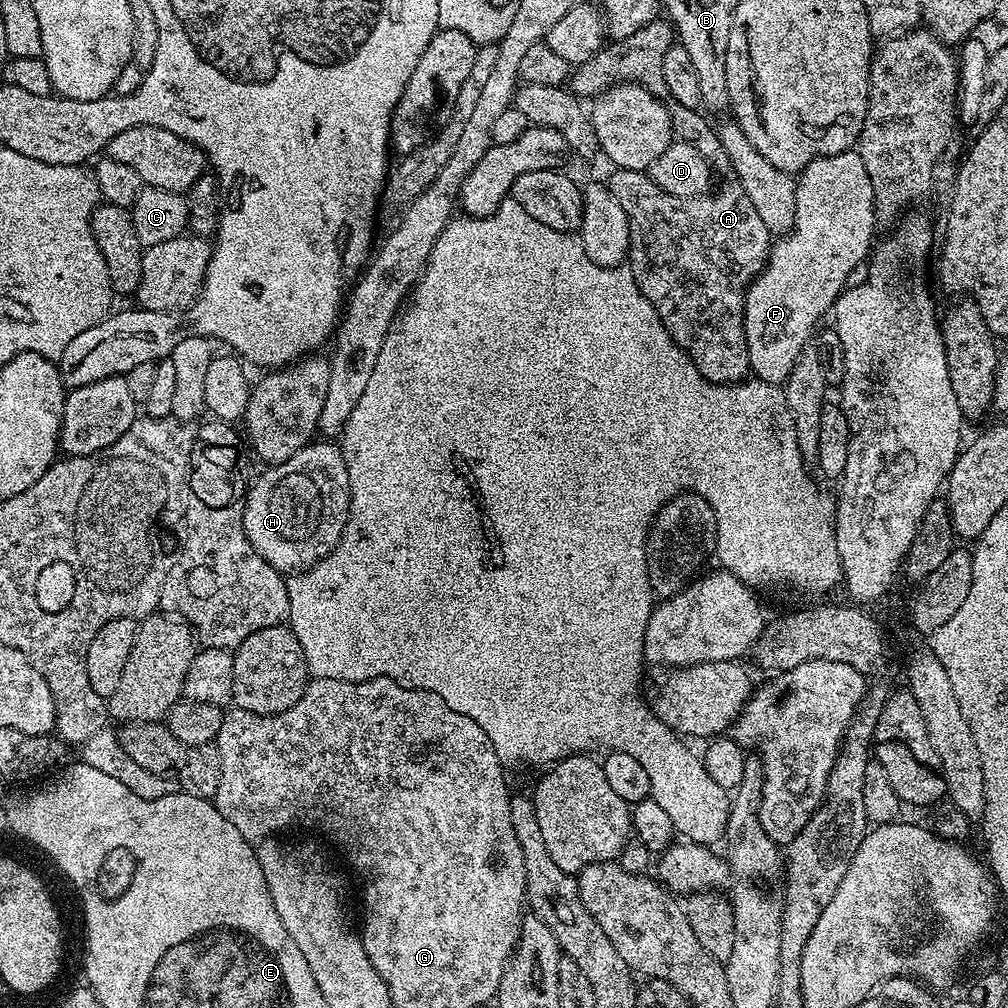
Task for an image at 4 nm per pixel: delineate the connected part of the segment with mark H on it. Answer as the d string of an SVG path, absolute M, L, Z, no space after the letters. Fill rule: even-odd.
M313 442L307 444L305 448L302 450L298 450L298 454L294 454L290 458L286 458L286 462L282 462L281 464L277 464L275 466L268 466L263 469L264 473L261 474L260 477L257 478L256 481L251 481L250 487L247 489L245 498L244 498L244 529L246 530L246 538L250 538L250 542L254 546L254 550L258 555L260 555L263 560L266 562L270 562L270 566L274 566L274 570L278 570L282 574L295 574L298 572L303 572L309 568L313 568L316 563L319 562L322 558L326 558L329 556L334 550L334 546L336 543L342 538L342 530L346 526L346 522L348 521L348 515L350 514L350 498L352 495L350 494L350 478L348 477L348 471L346 470L346 458L344 457L344 449L341 447L339 443L336 442L320 442L324 444L319 444L319 442Z

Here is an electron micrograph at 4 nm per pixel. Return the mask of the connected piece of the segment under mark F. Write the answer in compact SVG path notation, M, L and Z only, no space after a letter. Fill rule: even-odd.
M854 150L811 160L803 172L799 173L796 197L798 206L792 230L773 243L772 250L768 253L768 263L752 281L744 296L744 333L751 375L757 381L777 386L785 383L804 348L809 347L811 340L808 339L811 338L812 331L813 336L817 331L816 323L831 313L836 299L849 287L853 279L852 271L869 259L874 248L872 235L878 229L870 174L866 174L866 166L862 166L862 158Z

